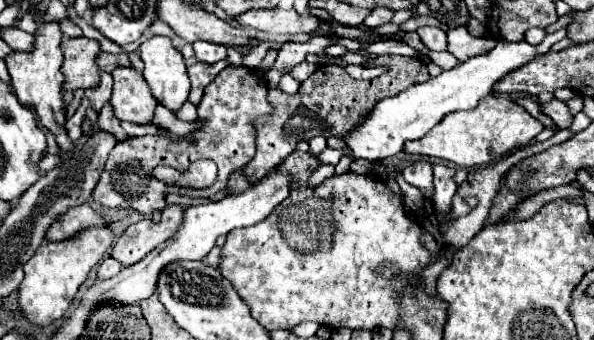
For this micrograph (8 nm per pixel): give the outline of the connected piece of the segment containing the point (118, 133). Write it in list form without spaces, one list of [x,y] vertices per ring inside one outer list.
[[[104,105],[102,111],[100,111],[100,115],[98,115],[98,127],[102,131],[108,131],[110,135],[114,135],[116,141],[128,139],[128,133],[120,127],[120,121],[116,121],[116,117],[112,113],[112,107],[108,107],[108,105]]]

